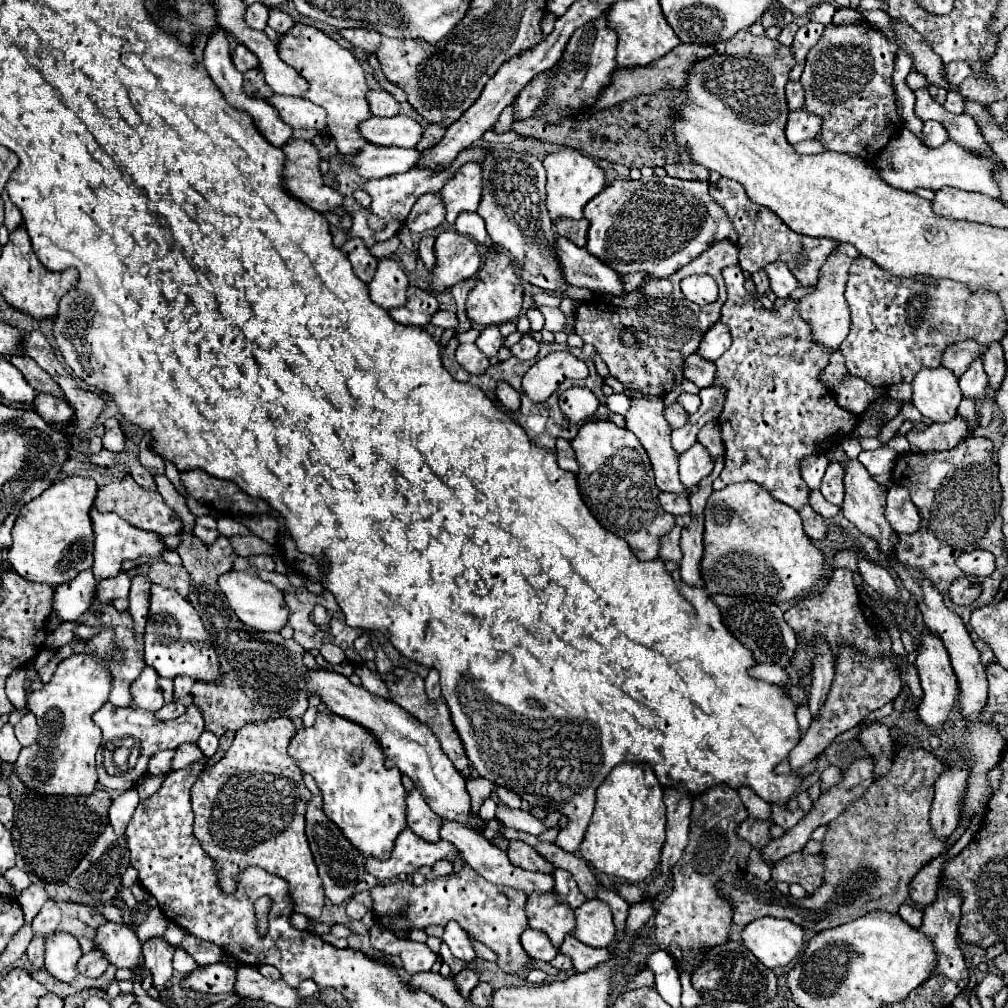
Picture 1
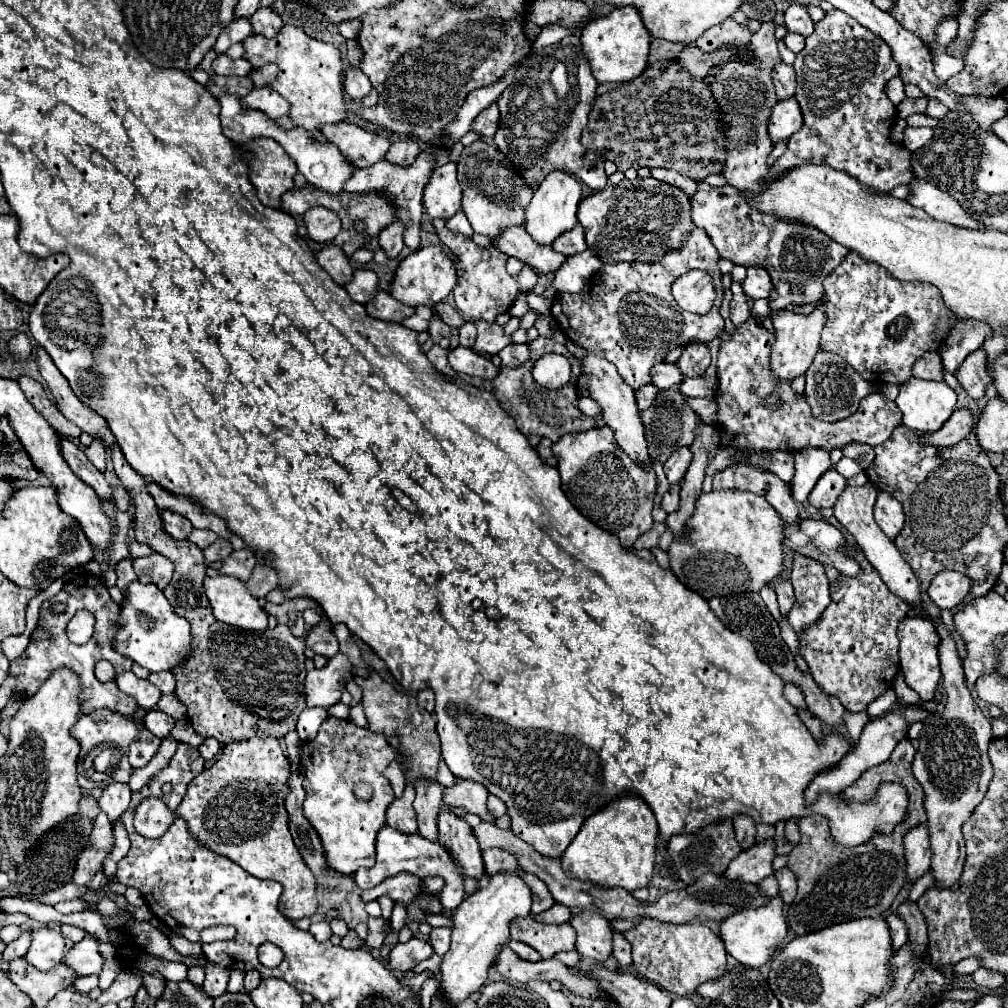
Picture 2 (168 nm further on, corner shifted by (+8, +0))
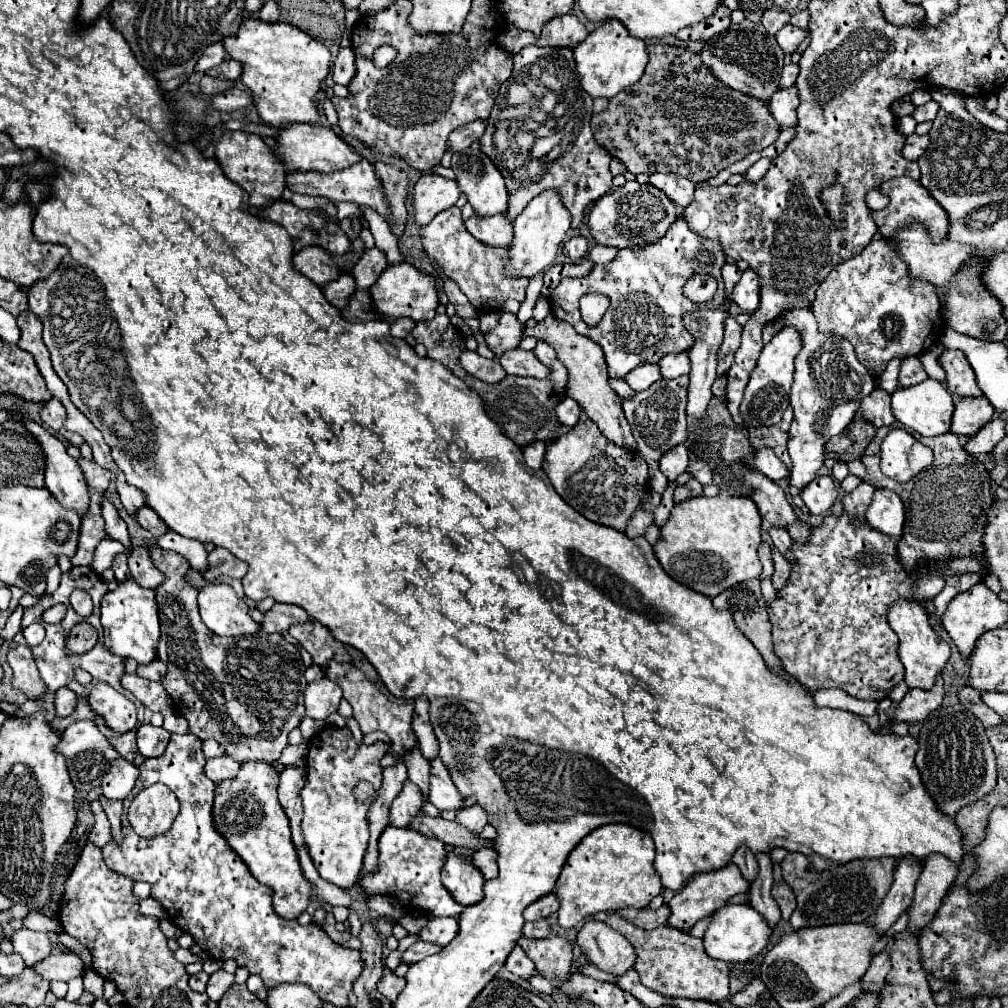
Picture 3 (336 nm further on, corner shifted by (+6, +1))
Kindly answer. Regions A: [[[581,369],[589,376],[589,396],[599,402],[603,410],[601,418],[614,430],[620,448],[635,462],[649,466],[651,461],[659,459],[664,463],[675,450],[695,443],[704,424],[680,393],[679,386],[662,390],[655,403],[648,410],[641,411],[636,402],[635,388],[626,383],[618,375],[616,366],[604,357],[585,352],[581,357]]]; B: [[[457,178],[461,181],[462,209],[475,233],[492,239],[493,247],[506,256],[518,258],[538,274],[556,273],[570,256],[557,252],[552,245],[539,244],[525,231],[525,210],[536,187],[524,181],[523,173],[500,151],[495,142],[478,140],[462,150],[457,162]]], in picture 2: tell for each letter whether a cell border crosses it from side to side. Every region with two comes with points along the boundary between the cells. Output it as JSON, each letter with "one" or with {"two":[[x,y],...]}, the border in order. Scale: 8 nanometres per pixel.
{"A":{"two":[[641,411],[640,415],[646,429],[645,436],[651,460]]},"B":{"two":[[524,227],[508,226],[501,235],[492,239]]}}

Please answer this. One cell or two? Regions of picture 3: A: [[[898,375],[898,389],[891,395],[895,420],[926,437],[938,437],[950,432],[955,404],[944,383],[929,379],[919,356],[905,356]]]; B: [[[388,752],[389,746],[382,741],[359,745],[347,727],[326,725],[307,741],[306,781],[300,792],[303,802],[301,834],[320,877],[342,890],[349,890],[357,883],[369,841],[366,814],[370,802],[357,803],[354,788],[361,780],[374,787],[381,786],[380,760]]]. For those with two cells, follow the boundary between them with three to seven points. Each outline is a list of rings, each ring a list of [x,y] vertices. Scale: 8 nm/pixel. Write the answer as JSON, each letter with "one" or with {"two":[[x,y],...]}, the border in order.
{"A":{"two":[[928,379],[925,378],[913,385],[898,389]]},"B":"one"}

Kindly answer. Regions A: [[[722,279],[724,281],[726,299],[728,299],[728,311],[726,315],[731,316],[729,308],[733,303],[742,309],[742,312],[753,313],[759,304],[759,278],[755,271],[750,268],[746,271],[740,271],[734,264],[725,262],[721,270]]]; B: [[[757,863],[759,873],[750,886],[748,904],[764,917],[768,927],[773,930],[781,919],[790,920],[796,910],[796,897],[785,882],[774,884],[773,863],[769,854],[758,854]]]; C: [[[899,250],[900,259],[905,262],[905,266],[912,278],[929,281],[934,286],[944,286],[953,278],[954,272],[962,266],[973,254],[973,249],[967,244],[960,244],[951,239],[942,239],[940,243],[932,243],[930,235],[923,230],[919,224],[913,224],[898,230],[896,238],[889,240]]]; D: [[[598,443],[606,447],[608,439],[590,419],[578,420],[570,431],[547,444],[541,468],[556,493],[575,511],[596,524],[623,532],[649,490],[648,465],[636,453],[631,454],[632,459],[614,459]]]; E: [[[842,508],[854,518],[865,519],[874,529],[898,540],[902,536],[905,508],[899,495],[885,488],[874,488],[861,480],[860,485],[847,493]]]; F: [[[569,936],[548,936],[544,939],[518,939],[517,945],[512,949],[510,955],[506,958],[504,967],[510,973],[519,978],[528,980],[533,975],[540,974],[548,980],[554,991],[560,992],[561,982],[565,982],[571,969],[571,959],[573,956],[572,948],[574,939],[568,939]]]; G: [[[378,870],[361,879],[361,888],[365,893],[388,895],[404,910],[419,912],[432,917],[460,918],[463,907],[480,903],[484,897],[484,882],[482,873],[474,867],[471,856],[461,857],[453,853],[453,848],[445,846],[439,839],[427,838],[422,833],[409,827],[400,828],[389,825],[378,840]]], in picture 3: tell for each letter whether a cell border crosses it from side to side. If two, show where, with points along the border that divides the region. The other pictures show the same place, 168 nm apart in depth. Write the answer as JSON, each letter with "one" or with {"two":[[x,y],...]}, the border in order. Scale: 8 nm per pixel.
{"A":{"two":[[742,272],[731,291],[730,296],[733,302]]},"B":{"two":[[773,883],[770,894],[778,906],[781,918]]},"C":"one","D":"one","E":{"two":[[875,488],[869,505],[865,509],[864,518]]},"F":{"two":[[517,945],[534,965],[534,969],[537,972]]},"G":{"two":[[447,846],[445,860],[440,872],[441,884],[451,897],[463,906]]}}

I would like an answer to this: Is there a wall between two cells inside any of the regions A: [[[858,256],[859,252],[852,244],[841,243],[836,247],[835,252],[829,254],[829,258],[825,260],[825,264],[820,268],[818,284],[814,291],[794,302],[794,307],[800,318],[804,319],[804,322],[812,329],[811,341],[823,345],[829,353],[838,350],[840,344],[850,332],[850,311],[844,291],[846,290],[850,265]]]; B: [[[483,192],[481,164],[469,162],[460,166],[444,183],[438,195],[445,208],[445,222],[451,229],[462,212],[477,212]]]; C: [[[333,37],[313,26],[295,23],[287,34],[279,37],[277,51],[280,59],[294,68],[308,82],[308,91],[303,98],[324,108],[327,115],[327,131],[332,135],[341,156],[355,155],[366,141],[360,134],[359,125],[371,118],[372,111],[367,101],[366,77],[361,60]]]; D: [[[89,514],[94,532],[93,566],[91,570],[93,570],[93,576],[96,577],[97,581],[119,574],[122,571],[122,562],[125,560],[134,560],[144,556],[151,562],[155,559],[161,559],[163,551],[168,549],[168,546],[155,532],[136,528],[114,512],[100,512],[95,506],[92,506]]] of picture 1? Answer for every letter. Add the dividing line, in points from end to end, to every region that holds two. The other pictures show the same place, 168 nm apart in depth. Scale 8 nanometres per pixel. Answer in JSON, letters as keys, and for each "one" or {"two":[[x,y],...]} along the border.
{"A":"one","B":"one","C":"one","D":"one"}

